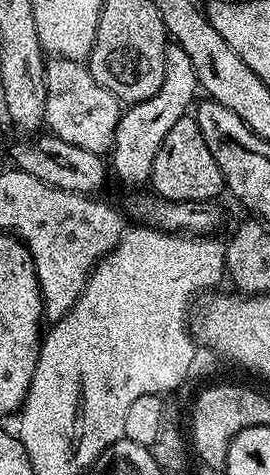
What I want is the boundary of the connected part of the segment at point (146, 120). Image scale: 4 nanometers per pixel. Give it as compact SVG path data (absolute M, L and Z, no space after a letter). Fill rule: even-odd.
M168 45L165 52L165 80L161 80L161 88L157 88L157 92L149 96L149 100L128 105L119 115L115 145L109 151L109 166L114 177L116 174L123 182L146 183L151 177L153 160L157 156L157 148L161 148L161 140L169 136L169 128L173 128L177 120L188 117L196 101L195 94L199 93L197 72L193 72L193 64L189 56L185 56L185 48Z

